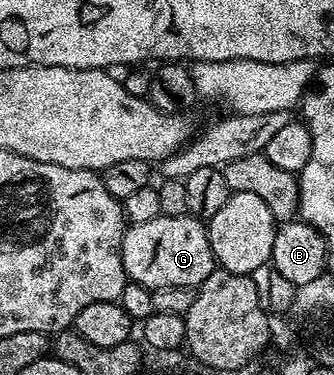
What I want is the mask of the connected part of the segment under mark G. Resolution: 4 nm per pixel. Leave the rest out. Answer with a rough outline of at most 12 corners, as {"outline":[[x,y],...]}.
{"outline":[[159,215],[124,232],[129,280],[199,288],[217,270],[195,215]]}

